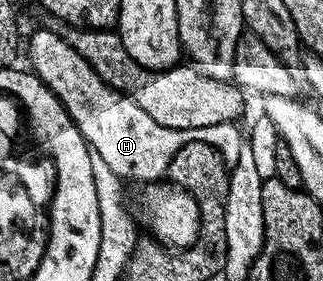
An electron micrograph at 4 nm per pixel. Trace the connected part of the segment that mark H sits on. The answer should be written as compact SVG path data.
M39 29L32 35L31 65L35 76L59 96L60 103L66 107L94 156L105 159L105 167L121 179L132 177L138 183L158 182L166 174L177 151L186 143L207 142L229 157L238 152L242 142L239 127L234 122L207 128L161 127L161 123L145 115L145 111L141 111L141 107L137 107L137 103L133 103L124 93L106 85L95 74L91 64L63 36L51 29Z

